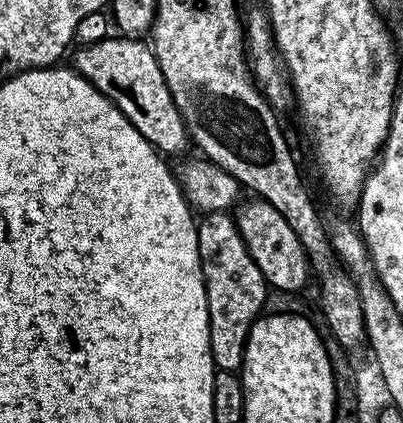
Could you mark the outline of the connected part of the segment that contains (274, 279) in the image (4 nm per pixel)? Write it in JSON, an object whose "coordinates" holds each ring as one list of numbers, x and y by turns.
{"coordinates":[[258,198,249,201,253,202,242,201,236,207,235,217,243,244,247,244,247,252,251,252,251,260,255,260,272,289,275,287,283,292,301,289,311,278,311,267,298,234,273,205]]}

